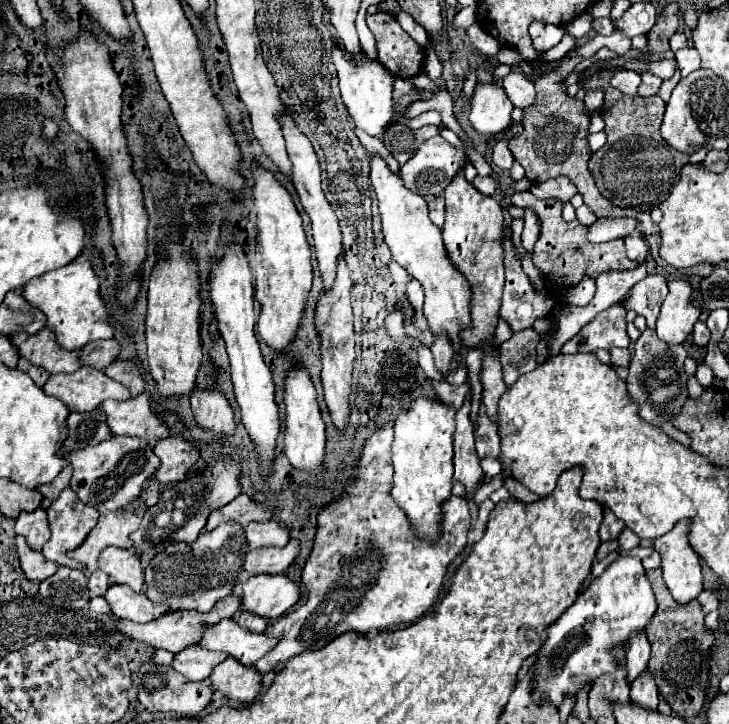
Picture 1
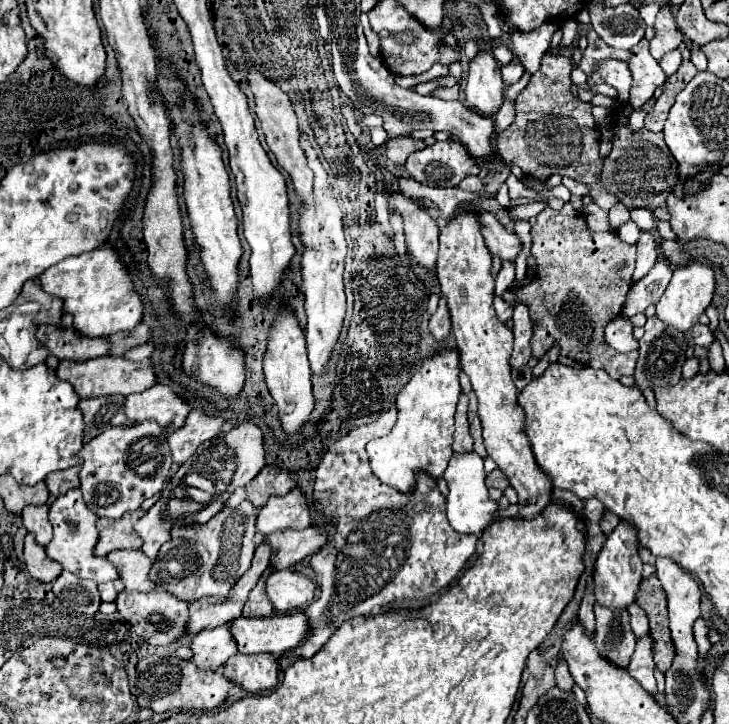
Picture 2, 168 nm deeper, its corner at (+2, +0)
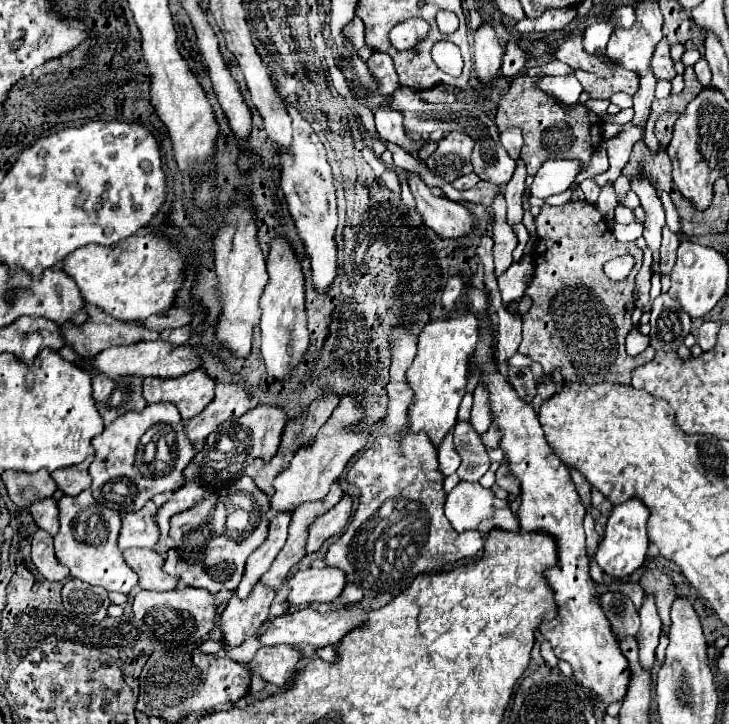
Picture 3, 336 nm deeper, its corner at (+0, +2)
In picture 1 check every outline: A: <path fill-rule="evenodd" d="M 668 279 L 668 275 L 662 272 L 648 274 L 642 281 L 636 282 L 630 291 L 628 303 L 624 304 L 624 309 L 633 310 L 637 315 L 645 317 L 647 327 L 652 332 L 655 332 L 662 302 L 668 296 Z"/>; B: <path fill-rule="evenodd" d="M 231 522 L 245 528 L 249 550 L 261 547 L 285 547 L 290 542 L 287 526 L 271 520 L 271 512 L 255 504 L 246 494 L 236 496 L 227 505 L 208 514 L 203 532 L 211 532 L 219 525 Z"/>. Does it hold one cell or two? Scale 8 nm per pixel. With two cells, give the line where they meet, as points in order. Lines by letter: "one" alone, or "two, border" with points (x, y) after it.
A: one
B: two, border (270, 520), (264, 522), (253, 521), (244, 527)

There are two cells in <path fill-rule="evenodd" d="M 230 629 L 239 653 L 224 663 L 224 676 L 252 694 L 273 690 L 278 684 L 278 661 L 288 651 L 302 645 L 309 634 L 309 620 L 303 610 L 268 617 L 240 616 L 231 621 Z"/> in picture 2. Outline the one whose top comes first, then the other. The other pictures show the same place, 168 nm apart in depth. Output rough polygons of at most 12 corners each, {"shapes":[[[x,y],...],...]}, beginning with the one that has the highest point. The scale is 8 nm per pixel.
{"shapes":[[[303,610],[240,616],[230,629],[245,655],[280,659],[309,634]],[[236,653],[224,676],[252,694],[278,684],[278,656]]]}

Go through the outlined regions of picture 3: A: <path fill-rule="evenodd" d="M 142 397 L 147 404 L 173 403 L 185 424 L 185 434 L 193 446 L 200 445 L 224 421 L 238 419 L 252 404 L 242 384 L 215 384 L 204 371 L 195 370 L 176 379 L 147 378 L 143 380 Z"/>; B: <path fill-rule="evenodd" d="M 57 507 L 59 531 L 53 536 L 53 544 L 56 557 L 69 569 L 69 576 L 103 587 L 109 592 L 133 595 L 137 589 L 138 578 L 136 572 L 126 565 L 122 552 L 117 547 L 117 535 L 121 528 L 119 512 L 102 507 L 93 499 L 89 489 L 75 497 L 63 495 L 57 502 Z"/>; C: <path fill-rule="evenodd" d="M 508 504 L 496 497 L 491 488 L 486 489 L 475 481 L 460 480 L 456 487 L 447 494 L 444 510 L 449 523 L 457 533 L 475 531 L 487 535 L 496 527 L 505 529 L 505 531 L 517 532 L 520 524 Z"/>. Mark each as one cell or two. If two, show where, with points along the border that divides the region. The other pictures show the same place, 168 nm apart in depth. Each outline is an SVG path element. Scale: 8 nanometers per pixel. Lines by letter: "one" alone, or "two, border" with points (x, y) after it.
A: two, border (215, 384), (211, 400), (185, 424)
B: one
C: one

